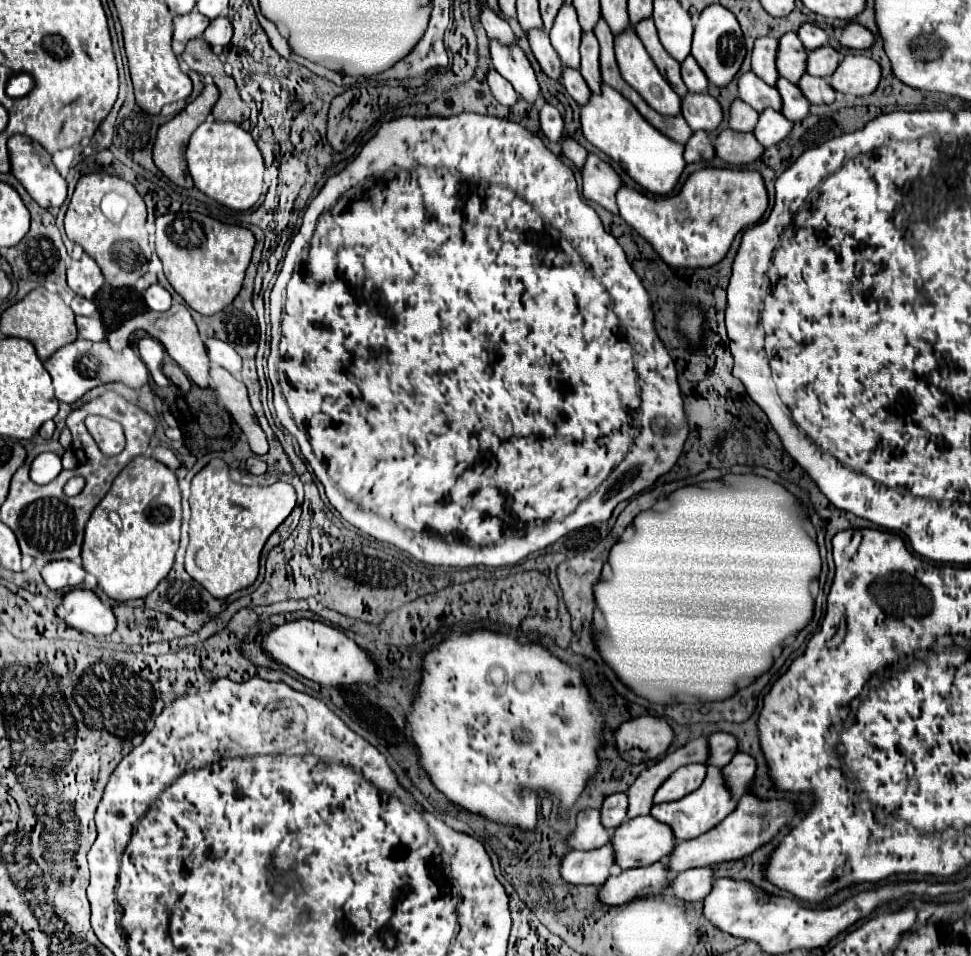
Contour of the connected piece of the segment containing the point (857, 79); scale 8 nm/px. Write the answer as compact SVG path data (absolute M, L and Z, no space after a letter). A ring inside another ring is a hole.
M850 55L842 59L830 83L836 91L844 95L864 97L876 91L880 79L882 79L882 69L874 59L864 55Z

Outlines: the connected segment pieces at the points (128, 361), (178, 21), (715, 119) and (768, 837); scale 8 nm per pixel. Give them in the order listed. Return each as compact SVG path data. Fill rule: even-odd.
M76 339L70 345L64 345L58 349L46 363L46 371L50 373L54 381L54 391L58 401L64 403L74 403L82 395L86 395L90 389L102 385L102 383L122 383L130 389L140 389L148 383L148 369L144 361L134 353L134 349L128 345L122 351L114 351L108 341L86 341L86 339Z
M192 11L188 15L172 13L172 17L174 18L174 39L182 41L182 43L196 39L196 37L202 37L206 27L210 25L210 19L198 11Z
M688 93L682 99L682 115L692 131L714 131L720 127L724 113L722 105L708 93Z
M746 793L738 801L736 811L730 813L724 821L720 821L716 827L712 827L710 831L702 833L696 839L678 841L672 855L666 859L666 865L674 873L680 873L680 871L694 869L694 867L710 867L710 865L718 865L718 863L724 863L724 861L742 859L742 857L754 853L758 847L772 841L792 821L796 811L798 811L798 805L794 801L788 801L788 799L758 799L756 795Z

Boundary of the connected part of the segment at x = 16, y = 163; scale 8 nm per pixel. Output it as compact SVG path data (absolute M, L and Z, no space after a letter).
M14 135L8 139L8 155L10 155L10 173L24 185L24 189L30 193L30 197L40 207L60 207L66 199L66 181L56 171L52 157L46 153L46 149L32 141L26 135Z

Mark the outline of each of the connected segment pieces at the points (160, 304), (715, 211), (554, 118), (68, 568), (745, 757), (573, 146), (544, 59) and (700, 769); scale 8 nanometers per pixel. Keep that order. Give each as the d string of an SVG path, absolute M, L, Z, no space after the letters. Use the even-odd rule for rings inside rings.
M152 285L144 293L144 301L152 311L168 311L172 305L172 295L162 285Z
M716 167L692 173L674 199L650 199L626 185L620 187L616 199L622 219L674 269L708 269L718 265L726 257L736 233L758 223L768 207L766 185L758 171ZM678 203L686 203L686 209L676 211Z
M544 103L542 109L540 109L540 127L544 131L544 135L554 141L554 143L560 143L562 141L562 135L564 135L564 121L558 113L556 107Z
M50 561L42 569L42 577L50 589L74 589L82 585L86 571L78 567L74 561Z
M736 753L736 757L722 769L724 777L728 781L728 787L732 789L734 797L740 799L744 795L744 785L754 777L756 773L756 759L748 753Z
M564 137L564 141L562 141L562 149L564 149L564 155L566 155L566 157L568 157L568 159L578 167L578 169L584 167L588 153L586 153L586 149L584 149L582 145L578 145L576 141Z
M528 33L528 41L530 41L530 47L534 51L534 57L540 63L542 71L550 79L560 81L562 79L562 63L558 59L558 53L550 45L548 33Z
M684 765L680 767L676 773L672 773L672 777L668 777L668 781L664 785L660 785L660 789L656 791L654 803L668 803L668 801L676 801L692 791L696 791L702 781L706 777L706 765Z

